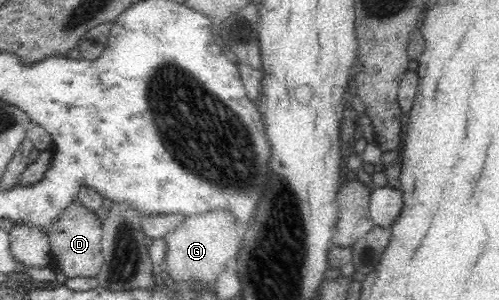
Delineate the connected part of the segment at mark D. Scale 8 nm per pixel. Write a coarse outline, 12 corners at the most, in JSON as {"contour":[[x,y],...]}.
{"contour":[[75,201],[50,227],[52,263],[98,277],[102,226]]}

